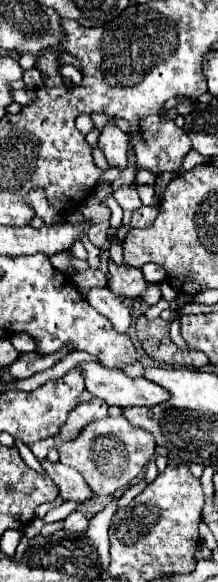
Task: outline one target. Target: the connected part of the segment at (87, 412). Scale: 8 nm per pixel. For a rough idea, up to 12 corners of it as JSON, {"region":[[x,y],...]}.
{"region":[[97,397],[79,403],[59,435],[31,447],[43,461],[49,447],[75,439],[89,423],[107,417],[109,405]]}

